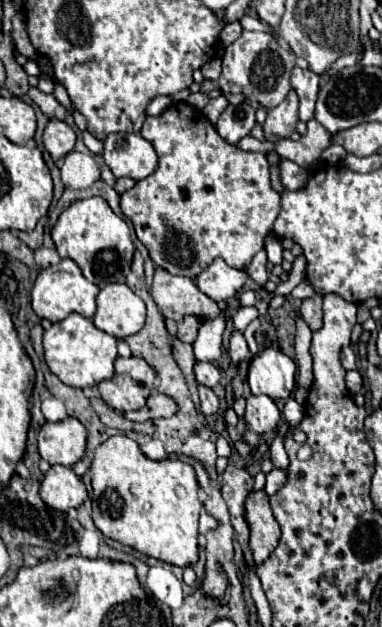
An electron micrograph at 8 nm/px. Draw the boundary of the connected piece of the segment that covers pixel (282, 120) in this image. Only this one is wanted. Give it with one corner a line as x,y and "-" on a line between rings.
291,90
289,96
285,98
285,102
281,102
277,108
271,108
267,112
265,138
271,142
277,142
281,138
289,138
295,132
297,108
299,108
299,100
297,100
297,94

